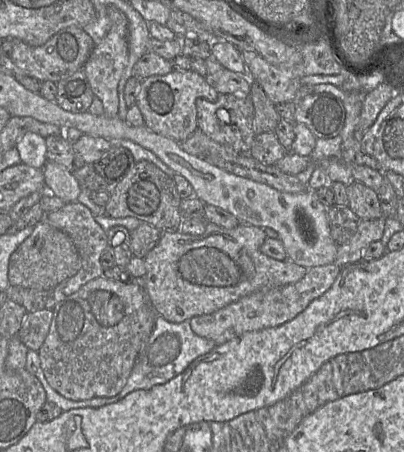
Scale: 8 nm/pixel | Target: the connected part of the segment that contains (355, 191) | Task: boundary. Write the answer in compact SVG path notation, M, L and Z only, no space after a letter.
M353 181L346 185L349 200L349 208L360 220L382 218L383 212L377 192L362 183Z

